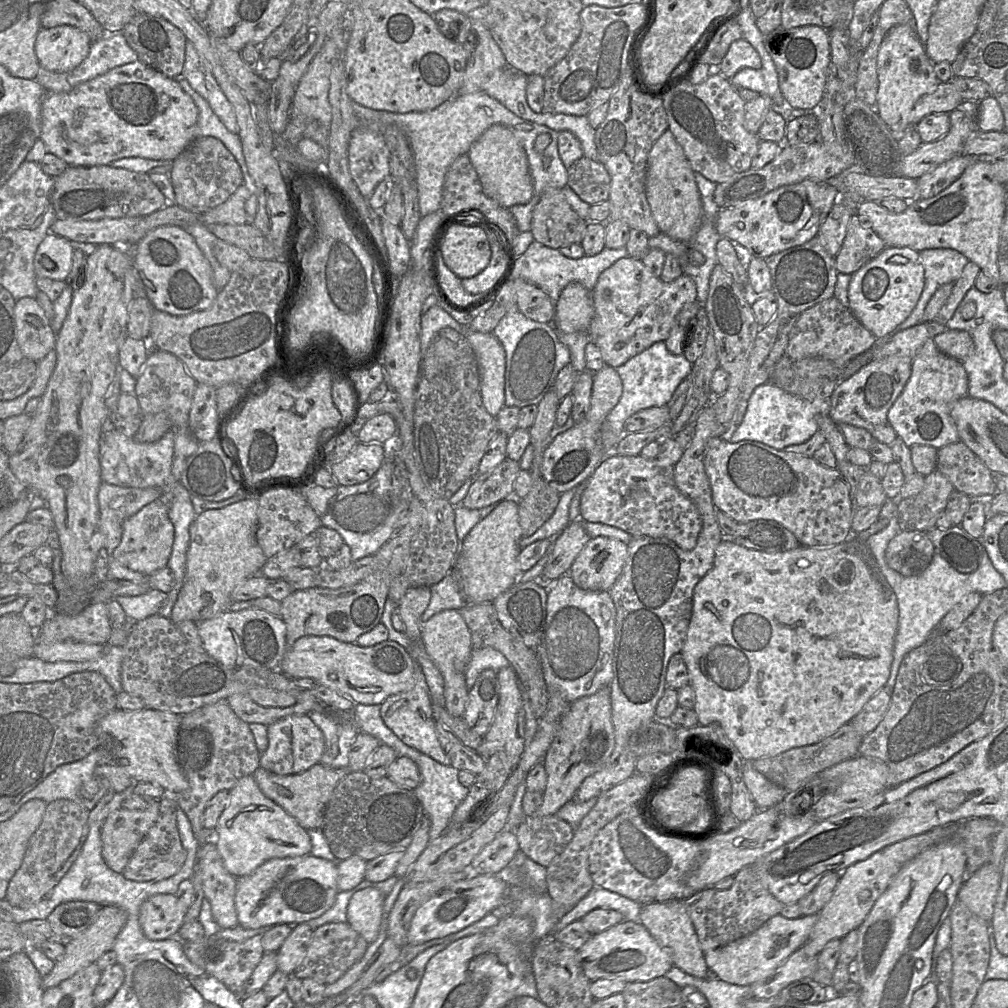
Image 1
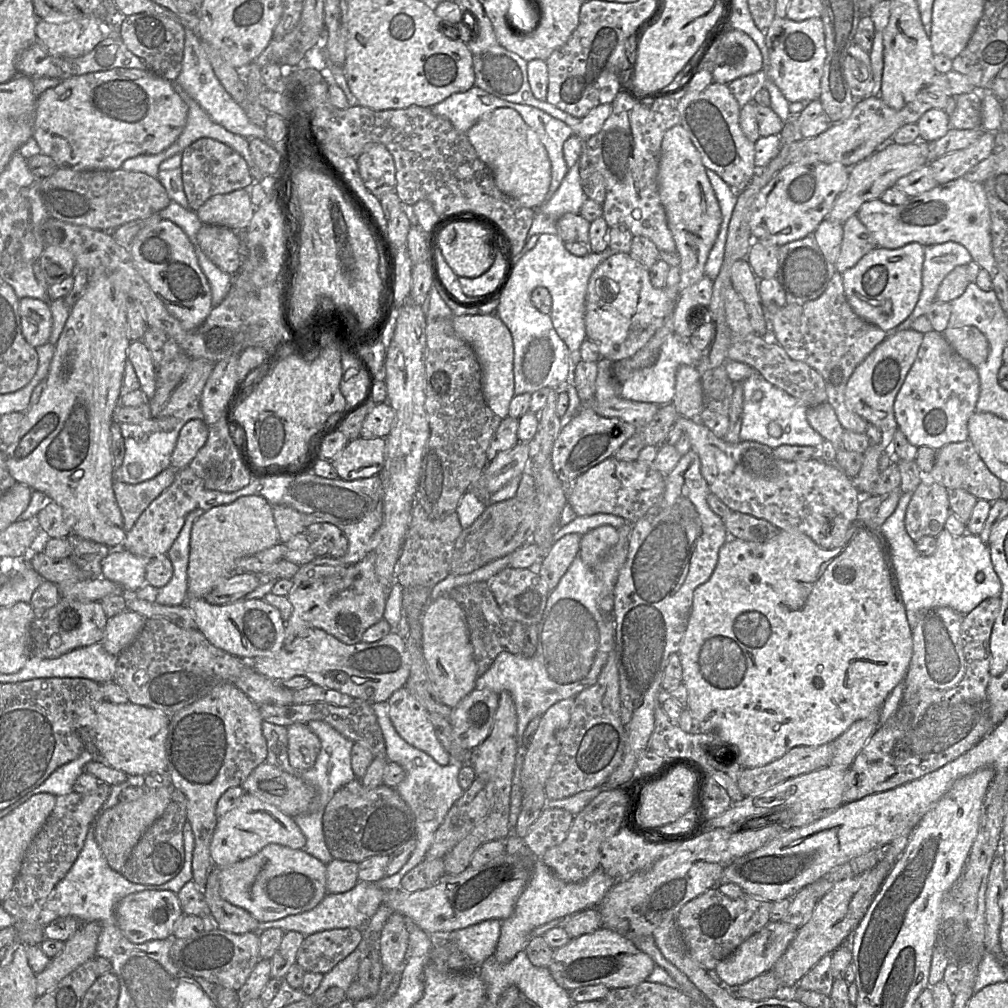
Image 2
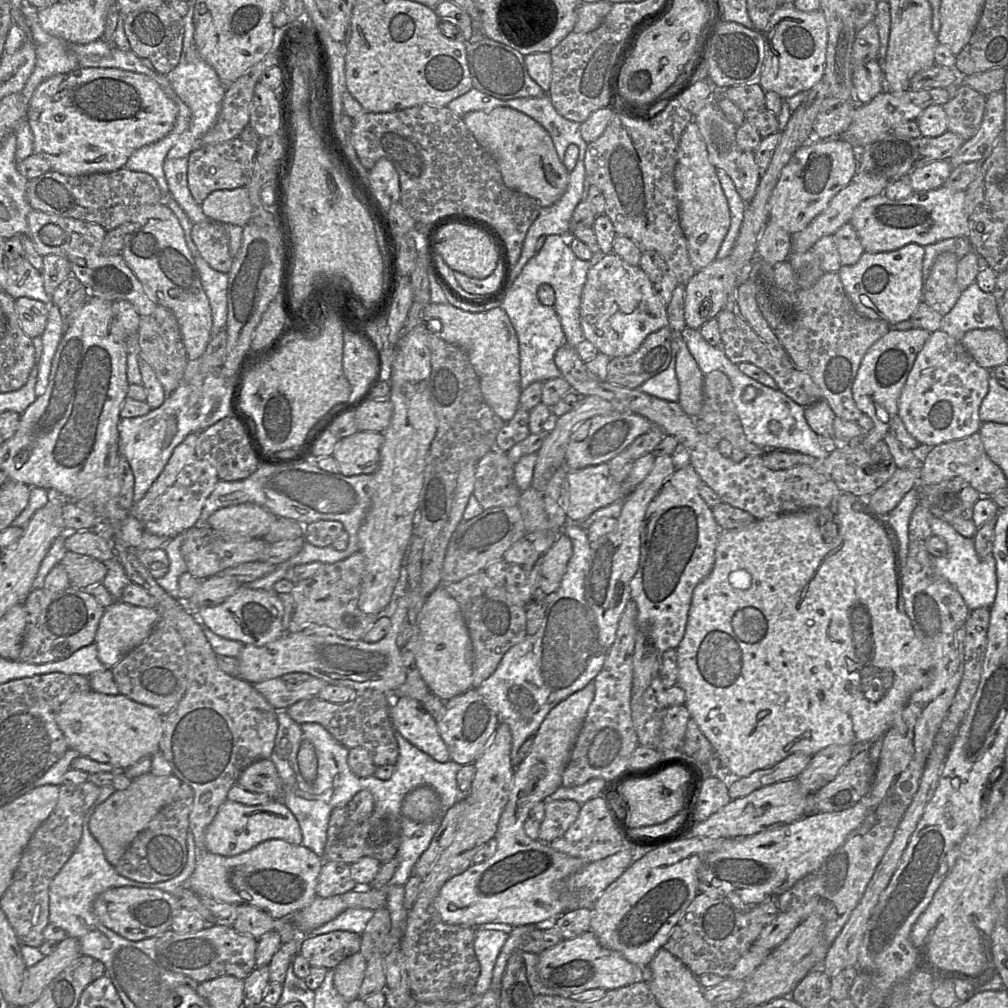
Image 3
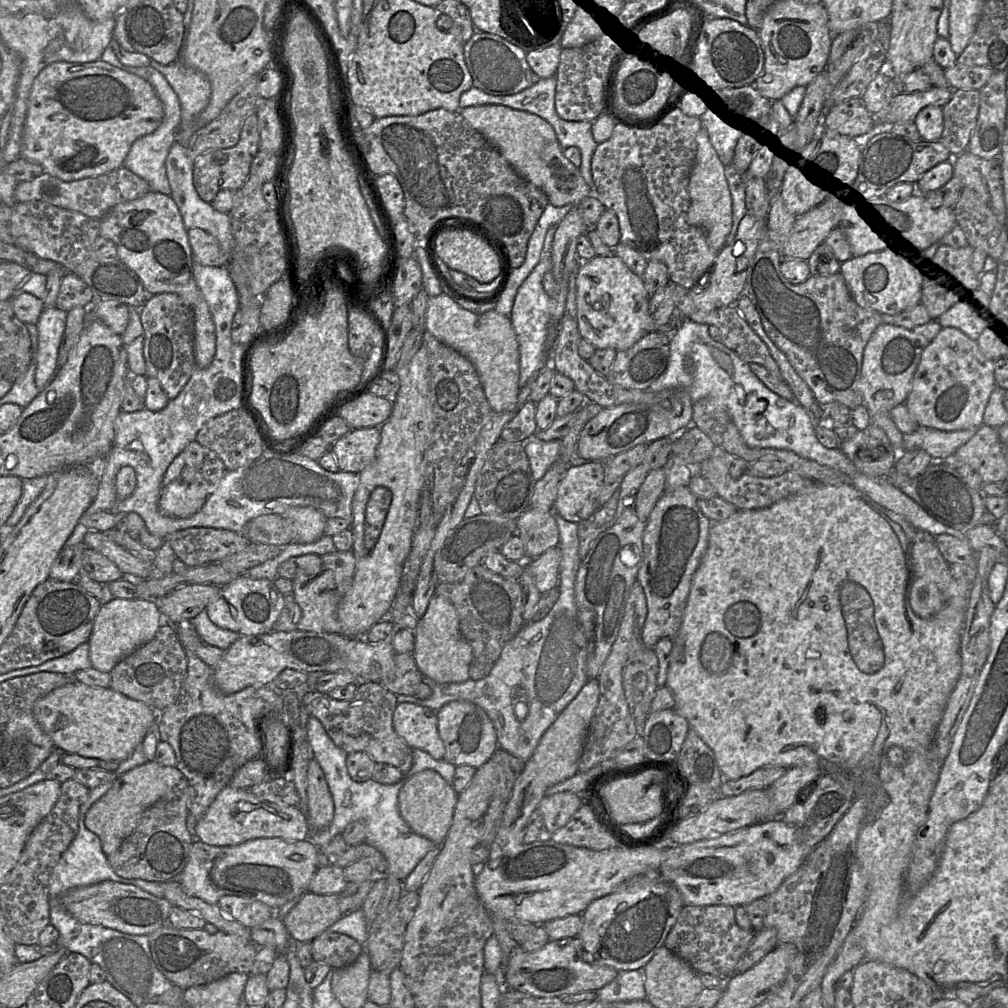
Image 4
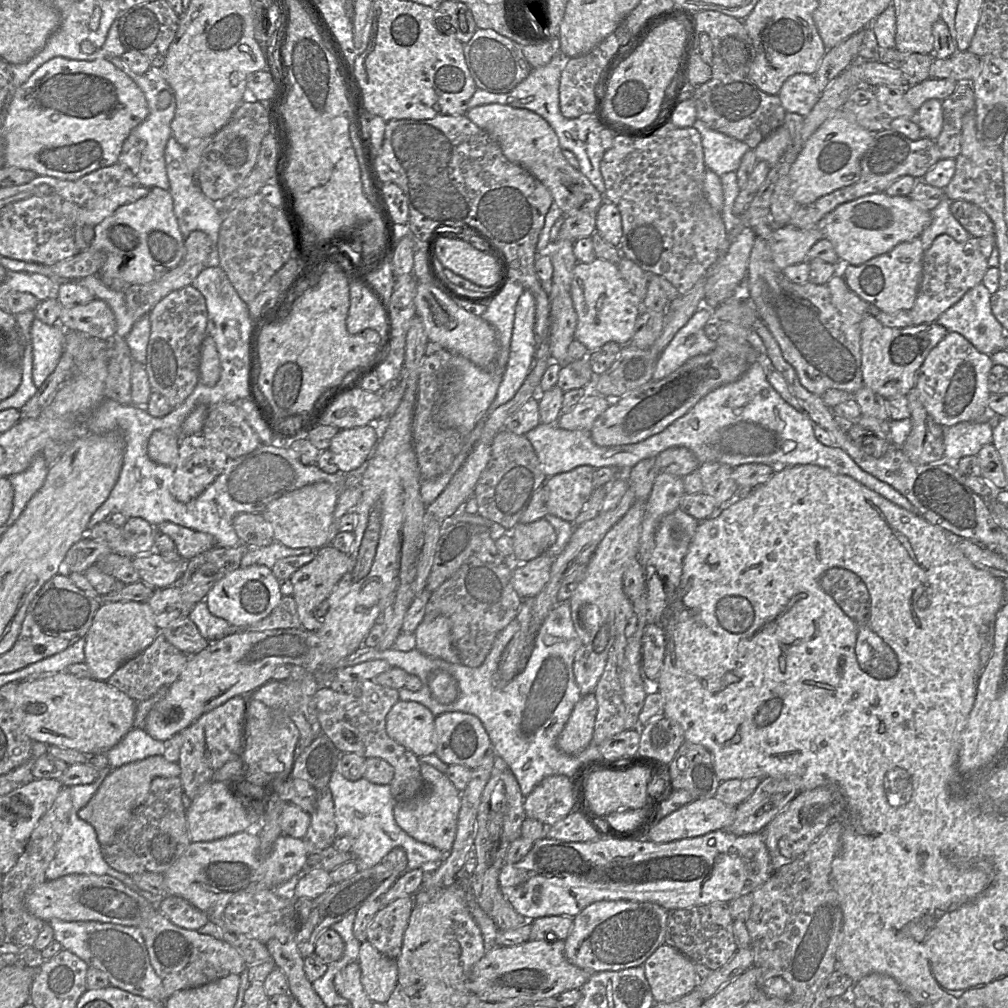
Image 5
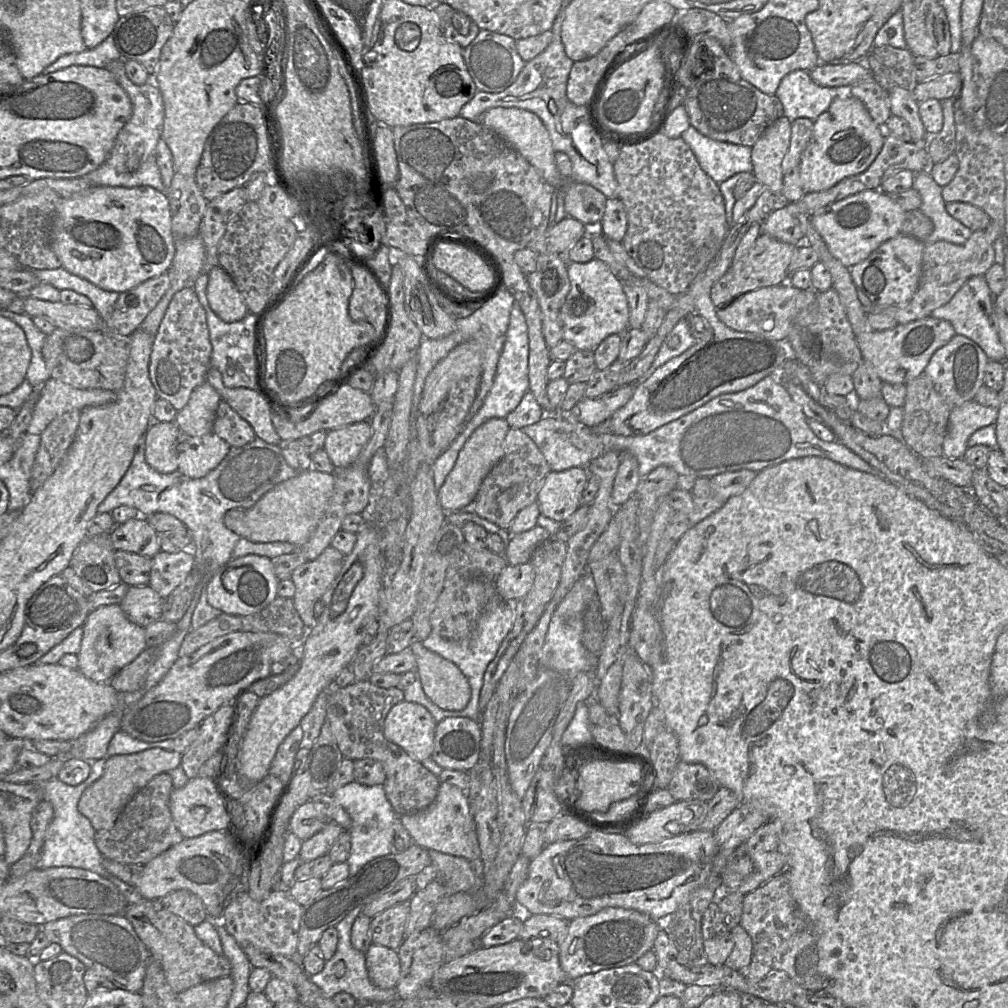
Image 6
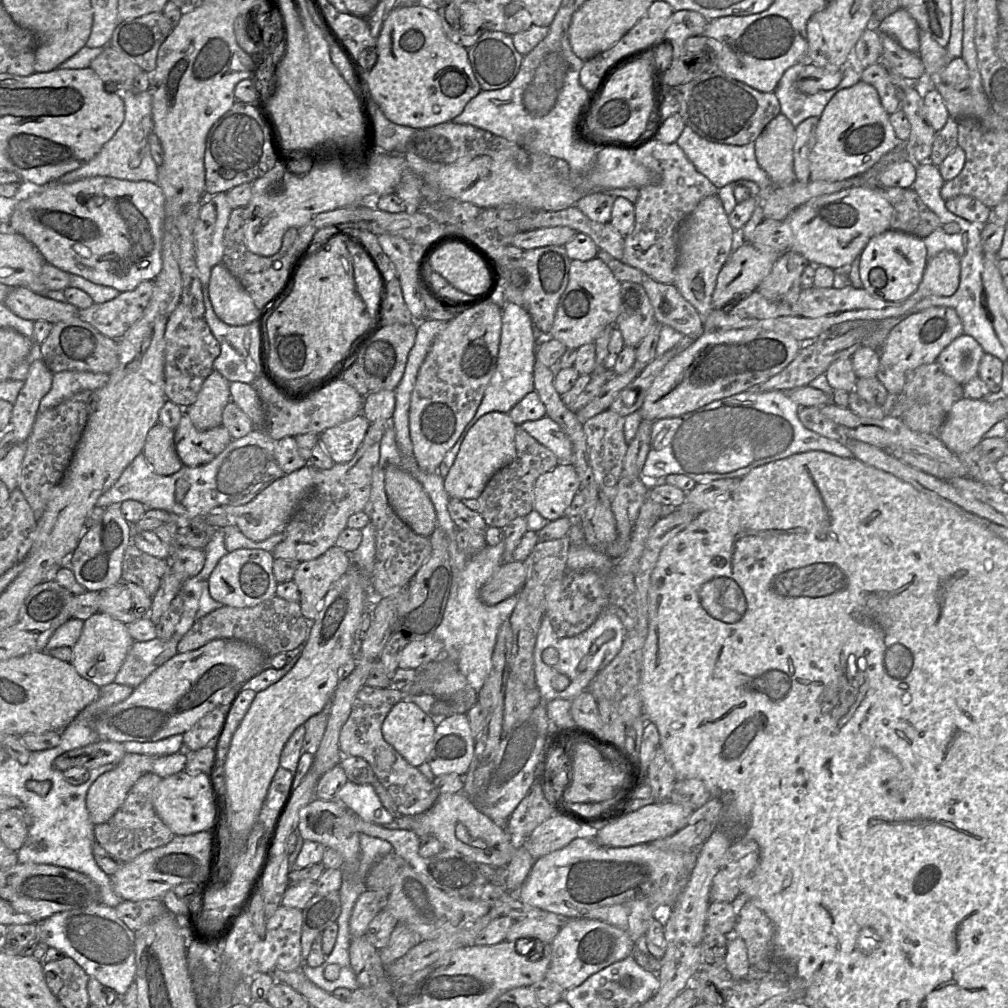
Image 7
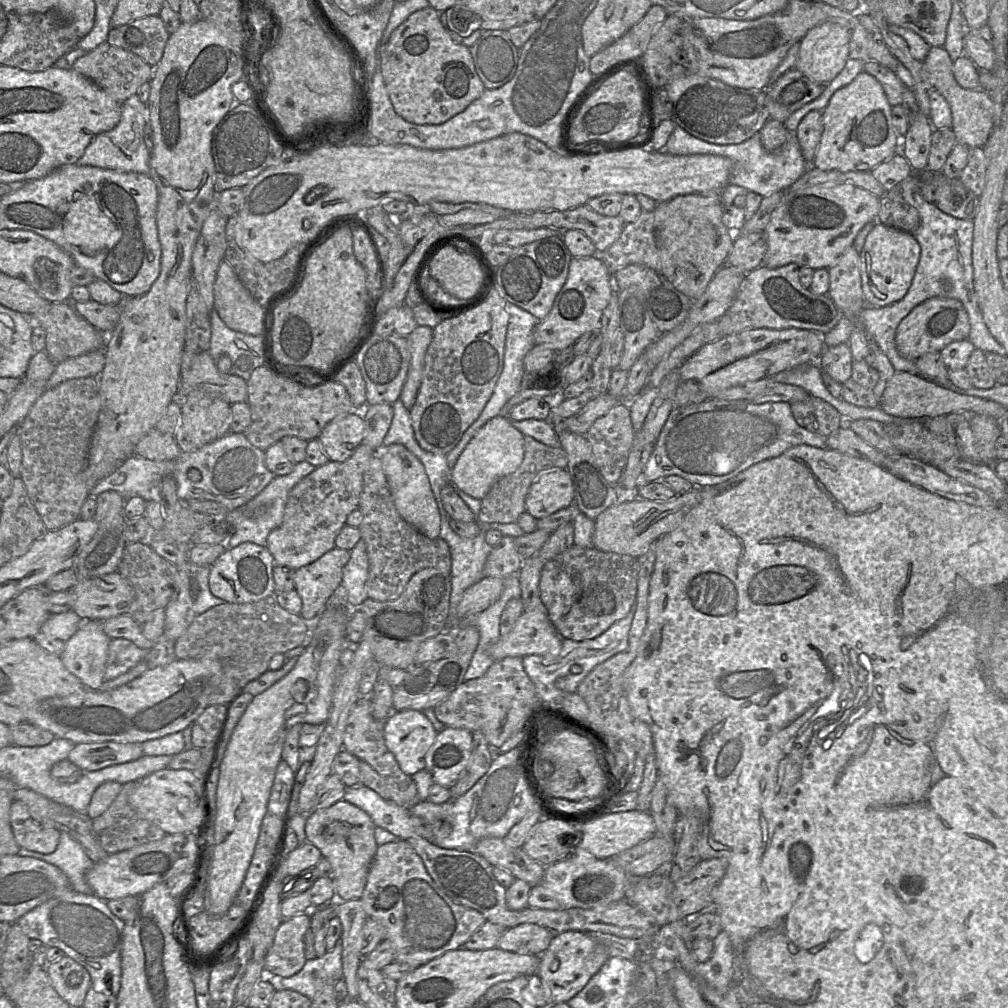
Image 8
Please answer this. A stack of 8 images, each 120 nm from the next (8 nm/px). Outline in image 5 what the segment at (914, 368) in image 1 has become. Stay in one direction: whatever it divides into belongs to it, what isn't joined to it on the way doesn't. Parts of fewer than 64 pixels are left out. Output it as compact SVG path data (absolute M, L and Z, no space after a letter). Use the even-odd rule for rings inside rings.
M948 332L925 358L917 371L914 387L927 413L942 427L977 421L989 411L988 374L992 366L989 355L980 353L959 333Z

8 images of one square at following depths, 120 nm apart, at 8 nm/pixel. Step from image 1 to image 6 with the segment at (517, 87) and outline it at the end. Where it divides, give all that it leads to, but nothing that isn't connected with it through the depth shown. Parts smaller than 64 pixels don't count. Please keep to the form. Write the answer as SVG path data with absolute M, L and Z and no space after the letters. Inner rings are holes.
M480 30L476 38L463 49L463 59L477 91L500 93L512 85L525 65L513 38Z

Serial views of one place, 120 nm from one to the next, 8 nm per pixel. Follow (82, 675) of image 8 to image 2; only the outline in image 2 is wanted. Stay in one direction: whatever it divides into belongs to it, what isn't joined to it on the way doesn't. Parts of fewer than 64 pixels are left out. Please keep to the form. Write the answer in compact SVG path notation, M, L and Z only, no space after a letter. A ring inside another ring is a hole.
M125 609L122 613L107 619L101 644L105 651L118 656L137 637L145 624L141 614Z

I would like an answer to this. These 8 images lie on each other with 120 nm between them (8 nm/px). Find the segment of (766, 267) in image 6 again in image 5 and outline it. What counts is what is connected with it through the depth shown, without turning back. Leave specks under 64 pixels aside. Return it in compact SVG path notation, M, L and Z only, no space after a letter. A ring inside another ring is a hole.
M773 224L771 252L774 263L783 270L789 265L807 262L808 251L822 237L818 226L800 229L789 224Z

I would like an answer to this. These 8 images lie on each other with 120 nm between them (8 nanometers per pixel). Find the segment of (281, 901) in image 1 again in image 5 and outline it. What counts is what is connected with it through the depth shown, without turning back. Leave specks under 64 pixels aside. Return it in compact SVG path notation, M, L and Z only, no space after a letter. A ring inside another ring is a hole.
M254 830L214 841L191 843L180 859L163 874L166 894L185 899L208 918L222 918L234 896L262 890L275 891L293 876L302 874L309 855L303 839L279 836L265 859L259 857L259 846L260 838Z

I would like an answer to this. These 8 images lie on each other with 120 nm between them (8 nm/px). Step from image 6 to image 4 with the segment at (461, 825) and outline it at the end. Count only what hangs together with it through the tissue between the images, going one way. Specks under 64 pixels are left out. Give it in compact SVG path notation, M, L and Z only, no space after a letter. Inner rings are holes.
M422 770L404 778L404 784L398 793L398 809L401 817L417 834L442 845L452 823L458 793L436 771Z

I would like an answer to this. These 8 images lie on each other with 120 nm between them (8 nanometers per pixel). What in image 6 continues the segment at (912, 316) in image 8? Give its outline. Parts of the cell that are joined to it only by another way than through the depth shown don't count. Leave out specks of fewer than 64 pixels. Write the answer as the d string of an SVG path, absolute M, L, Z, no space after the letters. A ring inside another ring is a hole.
M808 221L803 243L811 245L819 256L819 261L828 268L832 278L832 288L837 292L852 326L862 361L870 365L882 382L890 384L906 384L924 373L932 355L946 345L956 334L953 326L946 320L926 317L883 331L873 331L868 324L868 312L858 299L857 287L850 271L829 251L825 241Z

